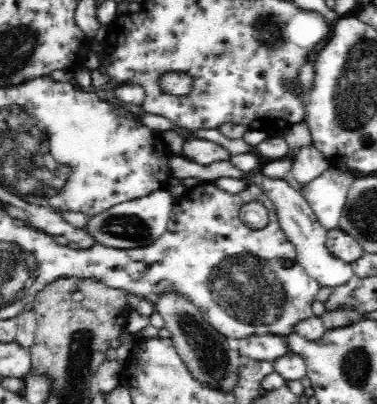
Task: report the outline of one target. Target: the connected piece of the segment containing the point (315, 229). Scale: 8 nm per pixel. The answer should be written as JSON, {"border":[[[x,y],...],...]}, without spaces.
{"border":[[[259,172],[250,177],[250,181],[262,188],[264,194],[269,196],[270,201],[274,204],[282,231],[294,244],[297,251],[297,263],[307,271],[311,278],[316,279],[321,286],[333,288],[346,283],[355,274],[350,263],[338,260],[328,251],[325,244],[328,229],[318,221],[308,200],[302,196],[300,191],[292,188],[282,179],[265,177]]]}

